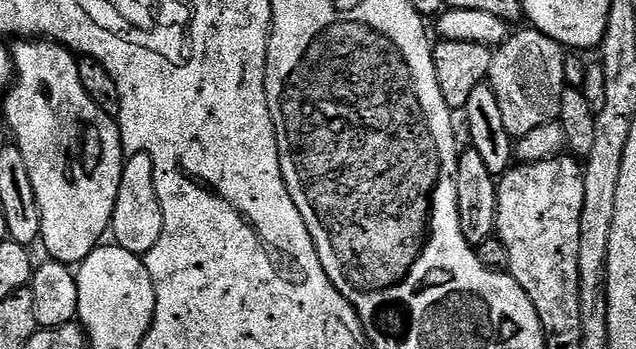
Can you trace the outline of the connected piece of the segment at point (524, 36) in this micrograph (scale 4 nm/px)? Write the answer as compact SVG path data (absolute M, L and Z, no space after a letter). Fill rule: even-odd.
M527 29L508 37L495 48L496 56L491 56L486 67L486 83L494 89L494 97L498 99L498 109L502 109L502 122L506 124L506 133L513 140L519 140L534 132L540 126L553 122L560 114L560 102L566 88L564 82L565 48L541 31Z

